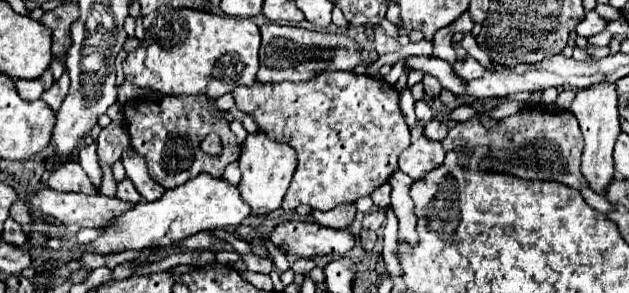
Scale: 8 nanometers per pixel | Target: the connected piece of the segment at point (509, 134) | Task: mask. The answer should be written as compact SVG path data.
M531 104L519 110L517 114L503 118L495 128L485 130L477 118L471 118L463 124L457 124L449 130L447 138L441 142L445 150L475 148L485 144L491 148L489 158L483 160L483 168L513 174L529 180L553 180L567 184L571 188L587 188L587 180L581 172L581 154L583 154L583 134L571 110L559 108L557 104Z

